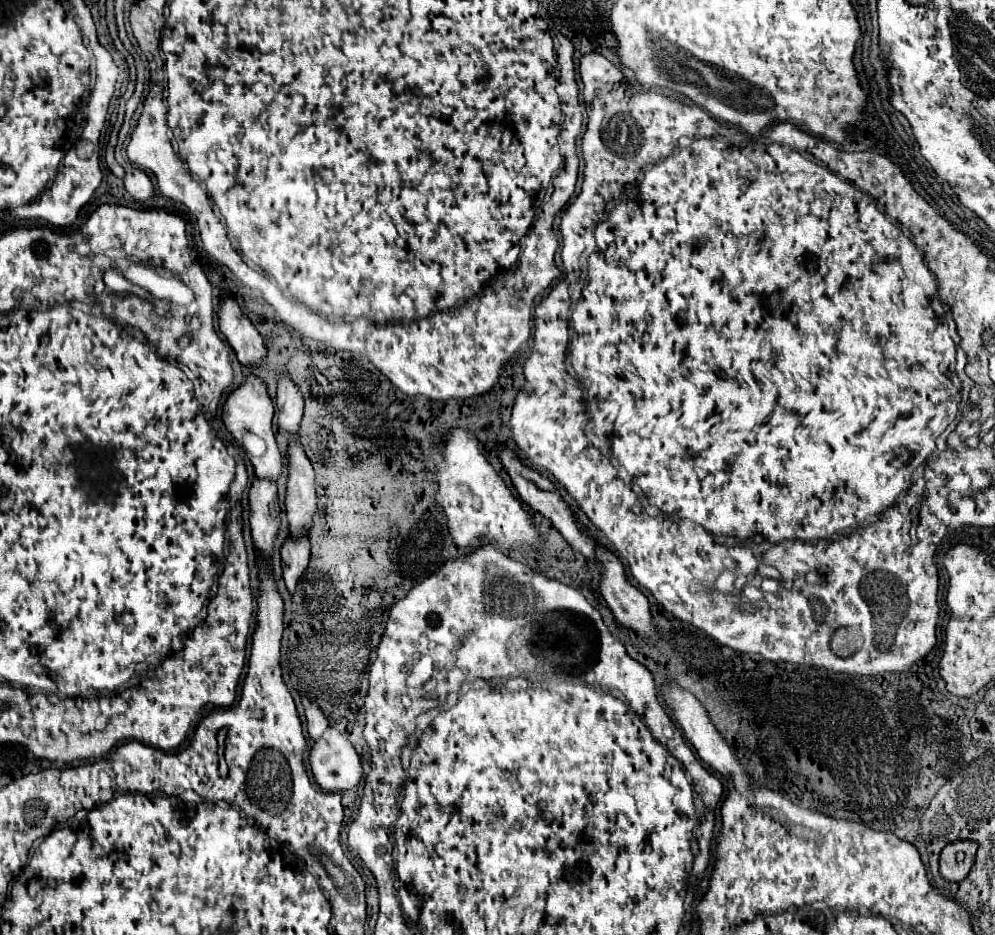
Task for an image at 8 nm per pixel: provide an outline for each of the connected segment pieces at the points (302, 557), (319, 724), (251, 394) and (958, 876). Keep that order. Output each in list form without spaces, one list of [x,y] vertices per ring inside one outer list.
[[[290,538],[284,542],[282,550],[282,570],[284,570],[284,582],[288,592],[292,594],[298,578],[304,574],[308,560],[310,560],[310,544],[306,538],[302,538],[302,542],[292,542]]]
[[[304,698],[302,704],[304,704],[304,714],[306,714],[306,728],[308,728],[308,734],[310,734],[310,738],[316,742],[316,738],[326,732],[328,720],[326,720],[326,716],[322,714],[322,710],[320,710],[318,706],[314,706],[308,698]]]
[[[248,376],[248,380],[228,396],[224,410],[222,410],[224,426],[238,440],[238,444],[244,448],[246,456],[250,458],[250,462],[254,466],[256,476],[262,480],[278,482],[284,464],[282,464],[282,454],[280,454],[280,448],[278,448],[274,432],[272,432],[272,416],[274,416],[272,400],[266,392],[264,382],[256,376]]]
[[[960,840],[948,844],[940,854],[940,874],[948,882],[962,882],[962,878],[968,876],[974,856],[976,856],[976,842]]]

